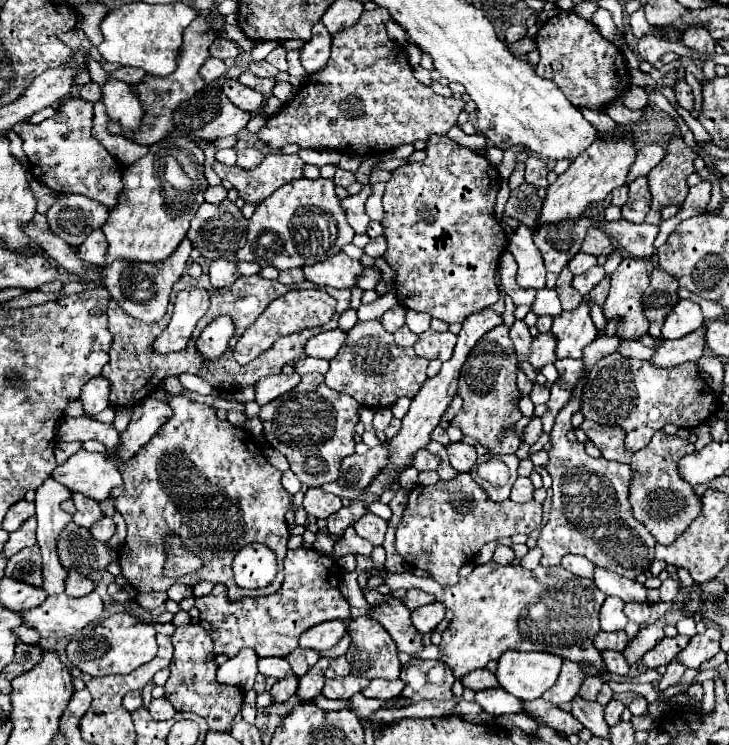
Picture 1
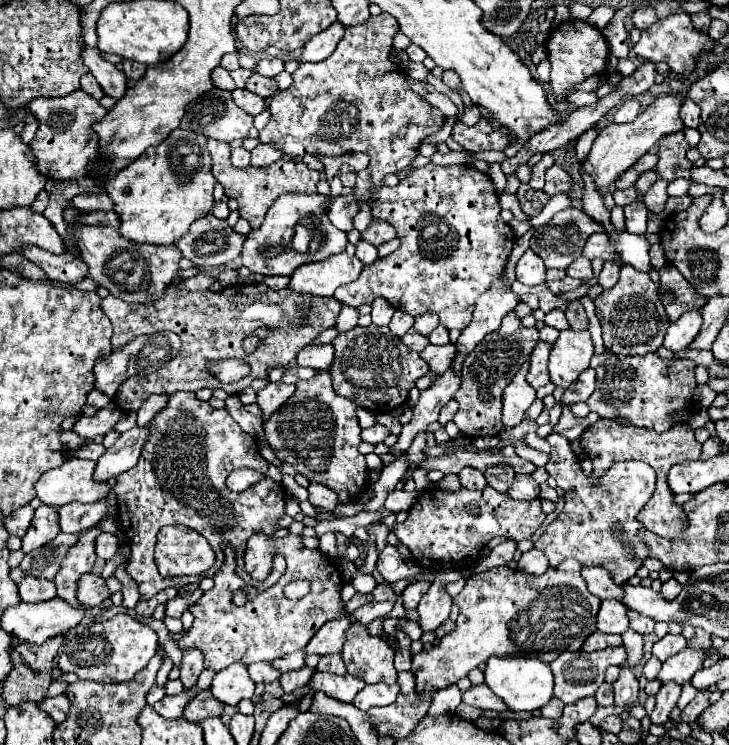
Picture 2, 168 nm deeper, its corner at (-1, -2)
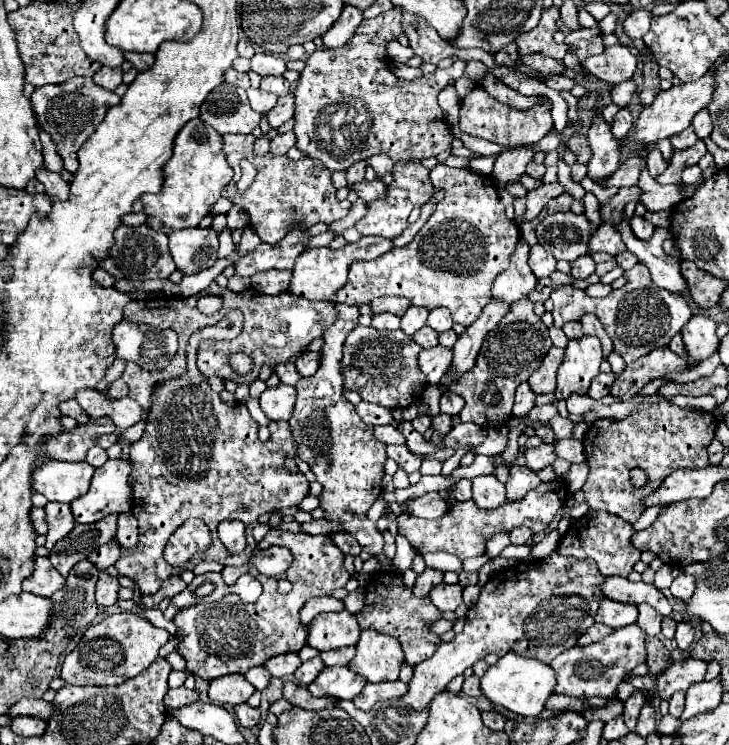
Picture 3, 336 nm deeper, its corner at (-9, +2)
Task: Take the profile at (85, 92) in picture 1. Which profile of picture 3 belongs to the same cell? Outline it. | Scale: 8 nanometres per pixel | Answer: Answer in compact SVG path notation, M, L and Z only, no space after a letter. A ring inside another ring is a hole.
M101 68L101 70L93 76L93 82L97 82L97 84L99 84L101 88L105 88L105 90L115 90L115 88L121 84L121 76L123 76L121 70Z

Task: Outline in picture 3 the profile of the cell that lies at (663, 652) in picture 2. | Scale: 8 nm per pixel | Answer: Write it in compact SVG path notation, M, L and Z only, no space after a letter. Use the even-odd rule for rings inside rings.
M683 620L683 622L677 624L675 642L677 642L677 648L679 648L681 652L685 652L685 650L691 646L691 642L693 642L693 628L691 628L691 624L689 624L687 620Z

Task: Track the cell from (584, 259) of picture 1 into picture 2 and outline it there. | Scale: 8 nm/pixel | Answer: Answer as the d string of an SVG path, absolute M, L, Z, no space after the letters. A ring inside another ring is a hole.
M577 258L569 268L567 268L567 276L571 278L579 278L579 280L591 280L593 270L591 270L591 262L587 258Z

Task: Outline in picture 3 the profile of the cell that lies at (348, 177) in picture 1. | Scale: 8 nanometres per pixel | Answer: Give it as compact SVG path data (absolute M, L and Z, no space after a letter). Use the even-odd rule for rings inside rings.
M357 162L347 168L347 182L349 184L357 184L361 180L365 180L365 162Z

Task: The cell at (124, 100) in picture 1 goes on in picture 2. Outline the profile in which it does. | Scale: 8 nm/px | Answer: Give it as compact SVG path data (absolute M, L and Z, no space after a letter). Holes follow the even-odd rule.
M83 46L81 58L83 58L83 64L89 68L89 72L95 76L95 80L105 90L105 94L119 100L123 96L123 92L127 90L127 78L125 78L125 74L117 66L113 66L111 62L103 60L99 48Z

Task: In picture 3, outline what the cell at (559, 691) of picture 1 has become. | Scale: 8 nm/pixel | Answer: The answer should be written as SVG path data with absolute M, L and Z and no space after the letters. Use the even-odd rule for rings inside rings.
M629 624L625 628L617 628L613 634L603 638L597 644L589 646L575 646L573 650L561 652L557 658L551 660L551 668L557 672L557 694L575 696L575 698L589 698L589 696L613 696L617 684L623 676L633 670L637 664L645 662L645 632L637 624Z

